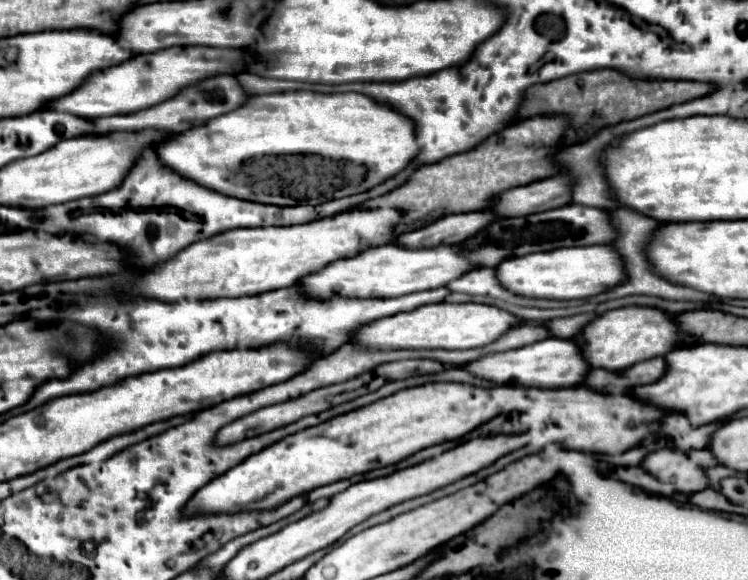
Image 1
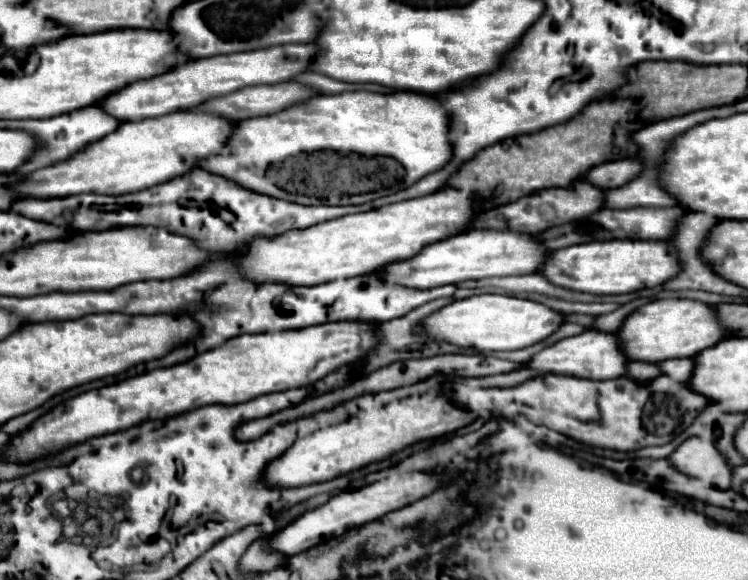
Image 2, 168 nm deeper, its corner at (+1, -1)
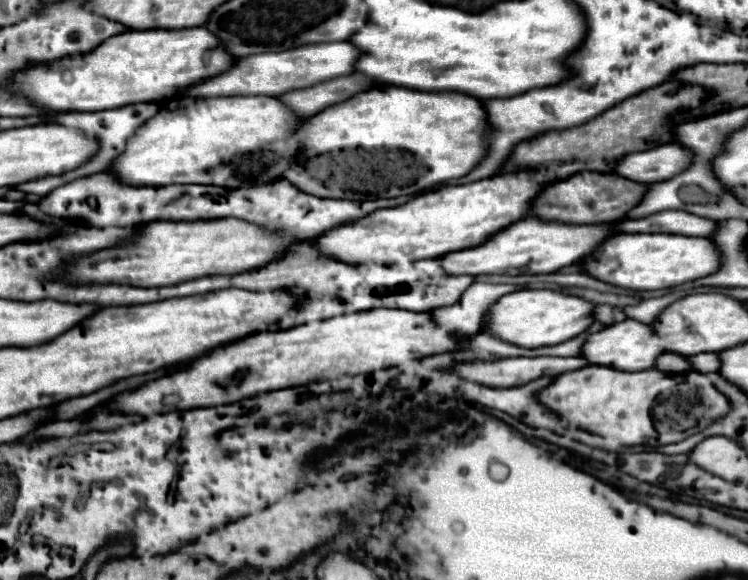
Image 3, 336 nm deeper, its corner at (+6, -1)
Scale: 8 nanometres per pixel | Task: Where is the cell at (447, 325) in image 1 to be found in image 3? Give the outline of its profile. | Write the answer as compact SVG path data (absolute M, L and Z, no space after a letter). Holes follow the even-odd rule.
M517 290L503 296L491 308L485 326L493 332L493 336L523 348L555 346L583 334L595 322L593 310L593 302L579 296L563 294L559 290Z

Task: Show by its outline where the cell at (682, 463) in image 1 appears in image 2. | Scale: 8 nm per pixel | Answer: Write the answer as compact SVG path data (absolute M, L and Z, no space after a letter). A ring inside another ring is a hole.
M688 438L668 458L674 462L676 470L690 474L690 478L708 482L718 490L726 490L730 486L732 468L726 464L712 442L702 438Z

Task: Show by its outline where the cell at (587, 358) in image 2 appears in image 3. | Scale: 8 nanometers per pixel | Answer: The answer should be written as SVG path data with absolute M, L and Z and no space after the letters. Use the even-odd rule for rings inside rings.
M627 318L619 324L607 326L605 330L601 330L597 334L589 334L589 338L583 346L583 358L587 358L591 364L613 366L613 368L625 370L625 372L655 368L657 358L661 354L663 354L663 346L661 346L655 330L649 324L637 322L637 320L631 320L631 318Z

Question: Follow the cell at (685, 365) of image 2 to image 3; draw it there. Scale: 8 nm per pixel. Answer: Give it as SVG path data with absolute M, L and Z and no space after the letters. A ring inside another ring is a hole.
M699 354L699 356L693 356L691 358L691 364L693 364L693 370L697 372L717 372L721 368L721 362L719 362L719 354Z

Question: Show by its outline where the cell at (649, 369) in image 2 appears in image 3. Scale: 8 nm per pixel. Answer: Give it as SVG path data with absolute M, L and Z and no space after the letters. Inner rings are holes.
M665 352L657 360L657 368L663 370L663 372L669 372L669 374L681 374L681 372L691 370L691 362L685 356L679 356L679 354L673 354L673 352Z

